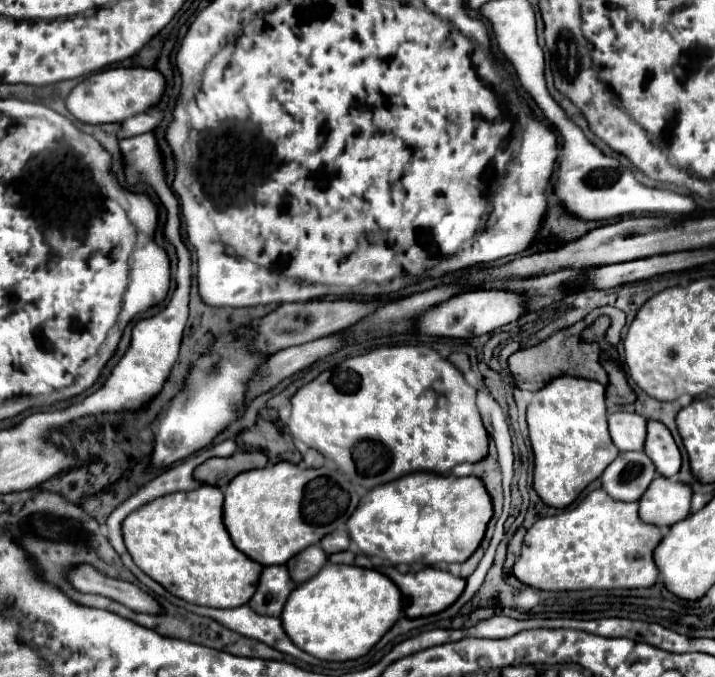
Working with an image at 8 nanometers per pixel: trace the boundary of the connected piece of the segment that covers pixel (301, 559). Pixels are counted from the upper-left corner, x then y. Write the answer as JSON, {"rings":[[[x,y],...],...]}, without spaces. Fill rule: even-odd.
{"rings":[[[314,545],[314,547],[308,547],[306,551],[298,553],[294,559],[290,559],[290,563],[286,567],[288,567],[294,583],[300,585],[300,583],[308,581],[310,577],[314,577],[326,563],[328,563],[328,555],[318,545]]]}

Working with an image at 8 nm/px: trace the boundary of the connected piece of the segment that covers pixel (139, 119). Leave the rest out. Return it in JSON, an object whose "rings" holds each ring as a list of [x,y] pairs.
{"rings":[[[138,113],[126,121],[120,123],[120,129],[116,133],[118,139],[128,139],[128,137],[134,137],[134,135],[142,135],[142,133],[148,133],[152,131],[158,123],[162,121],[162,117],[158,115],[150,115],[150,113]]]}

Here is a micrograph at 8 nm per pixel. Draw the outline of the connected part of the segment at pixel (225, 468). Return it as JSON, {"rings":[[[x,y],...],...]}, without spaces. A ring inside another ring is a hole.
{"rings":[[[238,451],[226,459],[220,459],[220,457],[208,459],[194,471],[194,479],[200,483],[206,483],[206,485],[226,487],[238,473],[264,467],[266,463],[268,461],[262,451],[252,451],[252,453]]]}

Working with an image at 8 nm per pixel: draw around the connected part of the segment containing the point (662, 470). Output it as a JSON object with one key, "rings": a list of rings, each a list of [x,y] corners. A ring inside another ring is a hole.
{"rings":[[[648,421],[648,437],[646,437],[646,455],[654,459],[660,475],[676,475],[680,469],[680,451],[672,439],[672,433],[660,421]]]}

